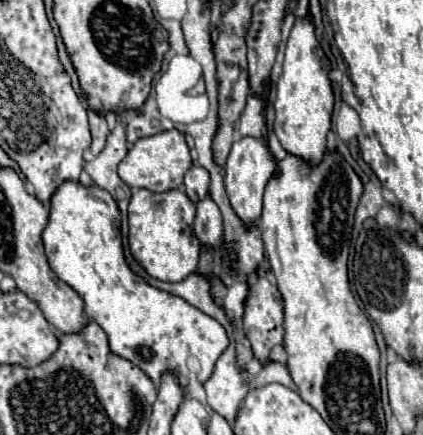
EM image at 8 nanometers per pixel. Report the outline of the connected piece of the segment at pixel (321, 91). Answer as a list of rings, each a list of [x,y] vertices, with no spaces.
[[[310,16],[296,18],[292,32],[286,42],[284,68],[276,84],[274,108],[274,134],[278,136],[282,148],[294,156],[316,166],[326,152],[326,134],[330,130],[330,114],[334,106],[334,94],[330,86],[330,62],[316,40],[314,24]]]

